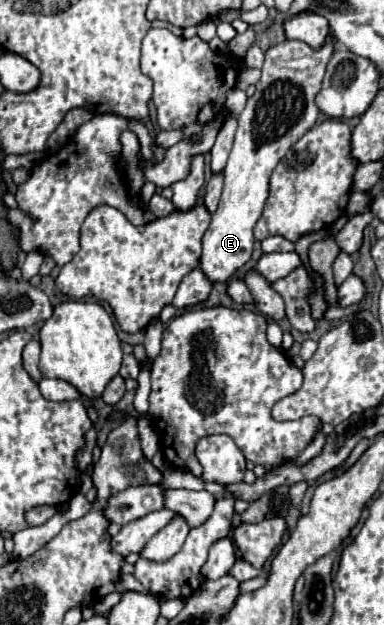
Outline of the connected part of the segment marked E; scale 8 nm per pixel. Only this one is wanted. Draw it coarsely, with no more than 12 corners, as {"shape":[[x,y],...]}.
{"shape":[[333,38],[267,50],[199,268],[251,258],[269,174],[315,126]]}

